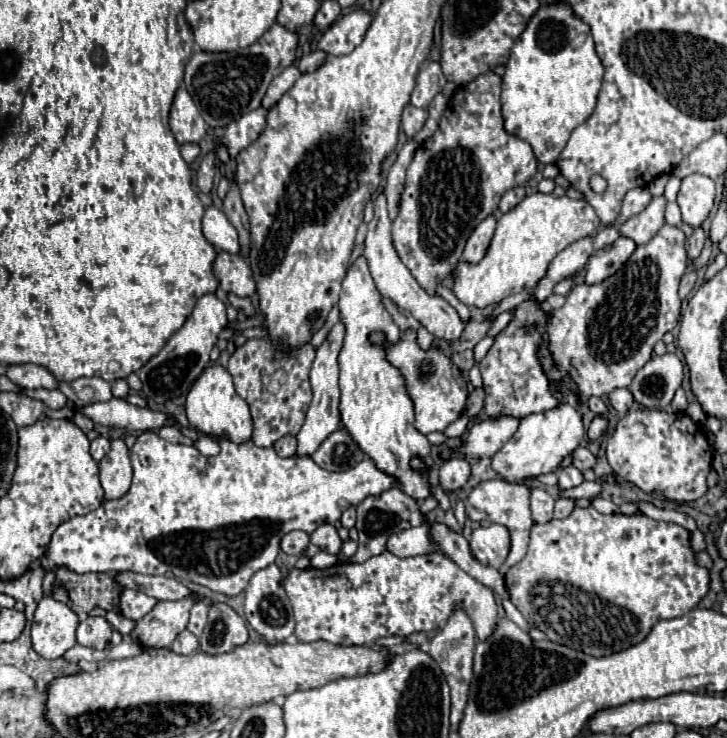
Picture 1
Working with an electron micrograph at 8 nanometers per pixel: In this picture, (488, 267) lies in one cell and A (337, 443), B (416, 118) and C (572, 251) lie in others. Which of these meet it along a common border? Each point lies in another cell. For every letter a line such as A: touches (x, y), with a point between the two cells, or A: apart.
A: apart
B: apart
C: touches (556, 255)

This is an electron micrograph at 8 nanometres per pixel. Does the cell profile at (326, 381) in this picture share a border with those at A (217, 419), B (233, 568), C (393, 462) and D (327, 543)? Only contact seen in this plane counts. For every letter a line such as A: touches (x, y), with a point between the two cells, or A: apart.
A: apart
B: touches (302, 456)
C: touches (338, 373)
D: apart

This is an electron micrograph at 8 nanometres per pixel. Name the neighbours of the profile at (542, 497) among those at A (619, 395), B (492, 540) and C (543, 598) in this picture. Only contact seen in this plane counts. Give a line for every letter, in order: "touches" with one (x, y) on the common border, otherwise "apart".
A: apart
B: apart
C: touches (544, 522)

